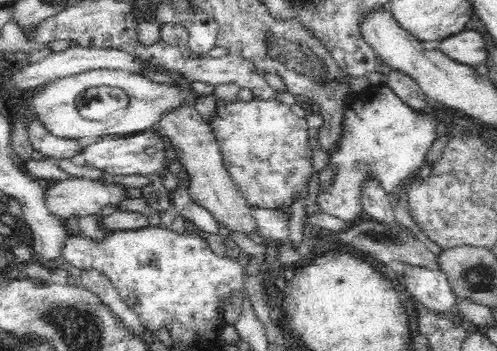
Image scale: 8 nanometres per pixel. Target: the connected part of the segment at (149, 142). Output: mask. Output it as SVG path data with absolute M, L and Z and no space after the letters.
M149 128L132 135L123 136L104 136L98 138L94 143L84 144L81 142L80 149L76 152L72 161L87 166L87 168L97 168L104 170L113 176L125 176L128 174L150 175L154 172L165 174L163 166L167 158L161 135Z

